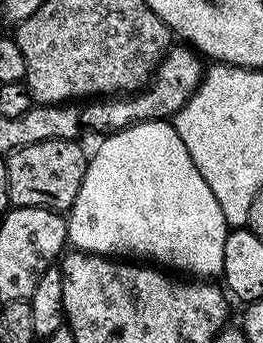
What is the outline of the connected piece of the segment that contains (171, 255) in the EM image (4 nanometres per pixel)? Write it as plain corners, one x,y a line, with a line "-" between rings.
170,120
140,121
100,141
103,142
99,150
90,154
81,191
77,191
77,199
69,210
68,242
85,253
118,255
123,259
146,258
148,262
195,279
211,279
222,274
229,226
213,191
209,191
209,183
201,179
201,171
197,171
189,151
185,151
185,143
181,143
174,124

